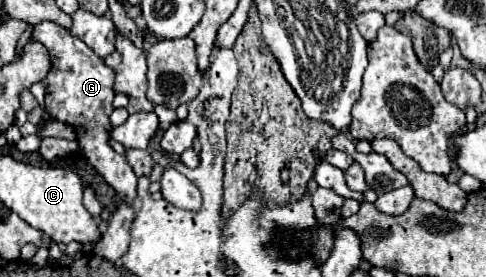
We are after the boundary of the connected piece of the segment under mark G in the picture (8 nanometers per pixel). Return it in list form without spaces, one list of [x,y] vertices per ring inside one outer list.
[[[43,21],[33,28],[32,39],[40,41],[52,55],[52,69],[46,77],[46,109],[56,121],[70,123],[78,133],[78,143],[84,149],[84,155],[88,163],[104,177],[104,181],[116,191],[118,207],[112,213],[112,219],[108,221],[108,231],[96,245],[96,255],[118,261],[126,251],[130,243],[130,223],[134,219],[134,199],[136,199],[136,181],[132,167],[124,159],[124,155],[118,155],[110,145],[110,113],[114,111],[114,71],[106,67],[104,59],[100,59],[84,41],[72,37],[64,27],[54,22]]]

